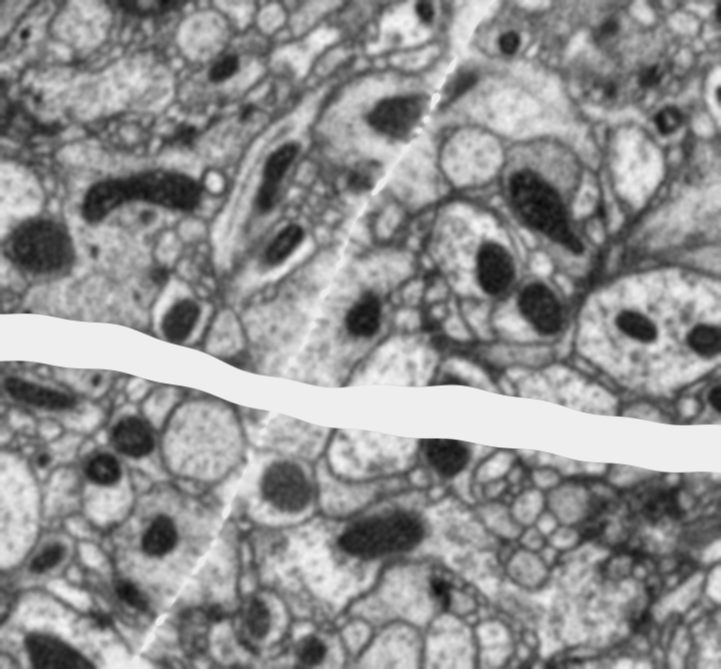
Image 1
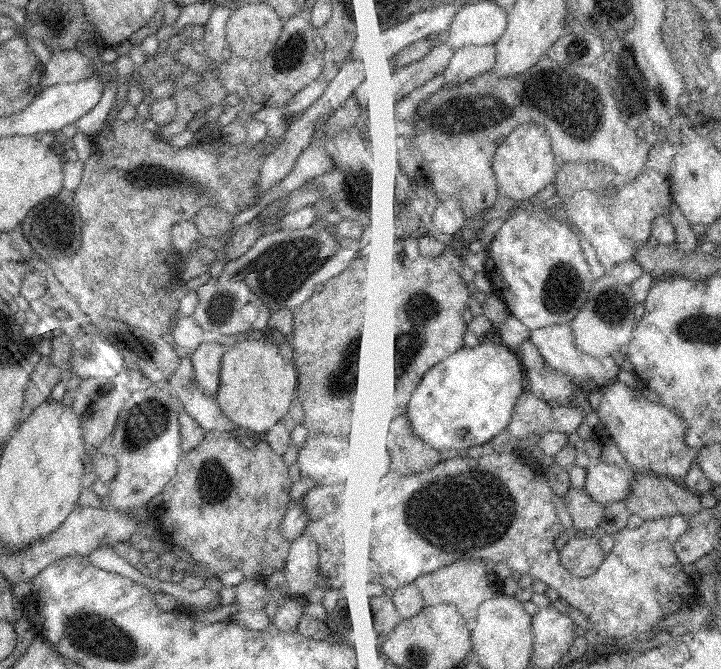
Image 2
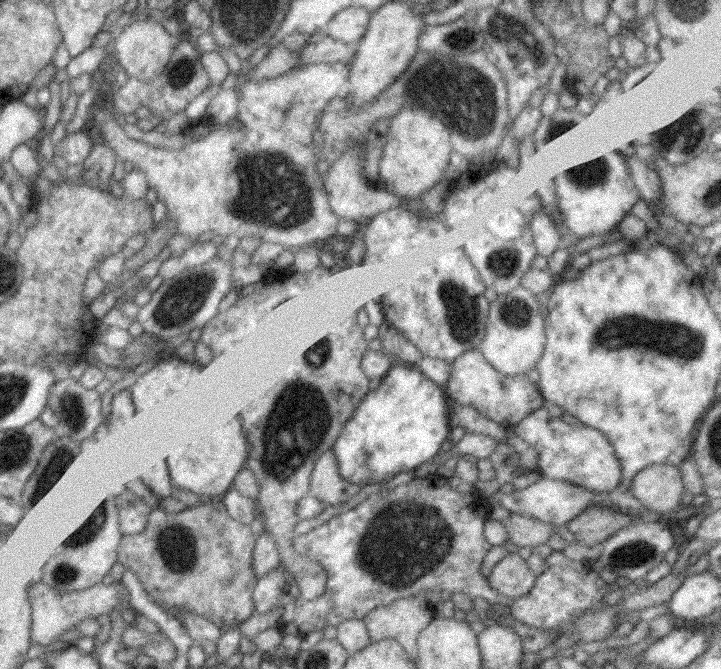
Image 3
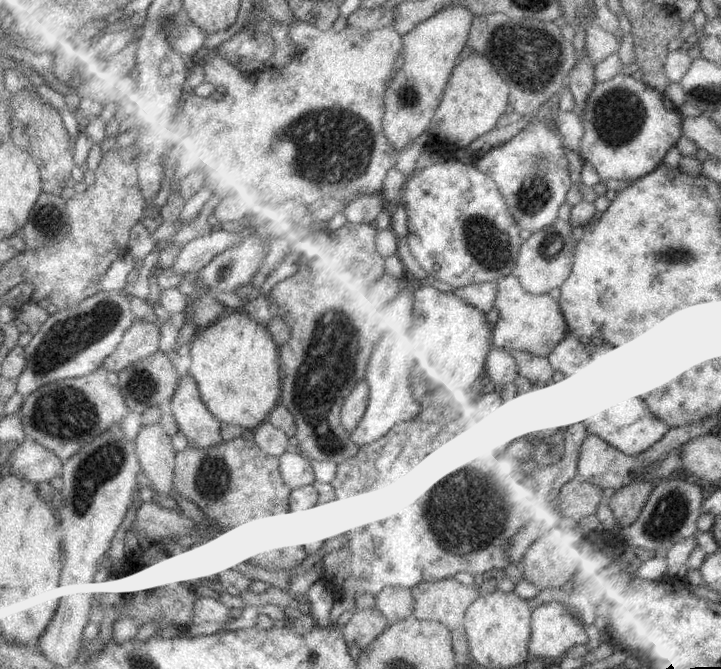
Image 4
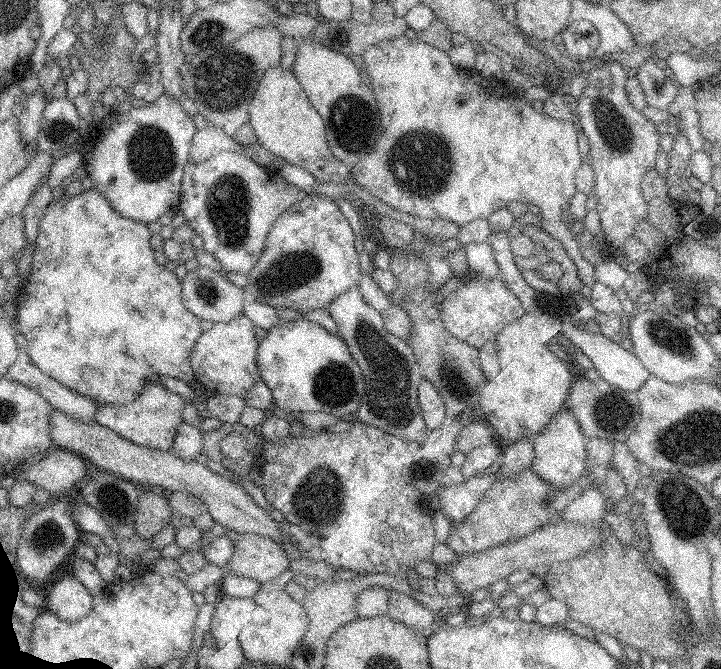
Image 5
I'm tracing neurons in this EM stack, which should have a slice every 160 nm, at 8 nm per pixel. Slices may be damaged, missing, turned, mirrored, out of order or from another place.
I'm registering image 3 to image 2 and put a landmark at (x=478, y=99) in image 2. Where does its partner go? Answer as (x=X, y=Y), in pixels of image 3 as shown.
(x=359, y=94)

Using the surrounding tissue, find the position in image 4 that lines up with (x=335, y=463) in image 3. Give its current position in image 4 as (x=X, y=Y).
(x=371, y=400)

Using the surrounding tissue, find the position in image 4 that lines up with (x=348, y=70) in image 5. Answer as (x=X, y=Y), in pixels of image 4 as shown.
(x=408, y=52)

